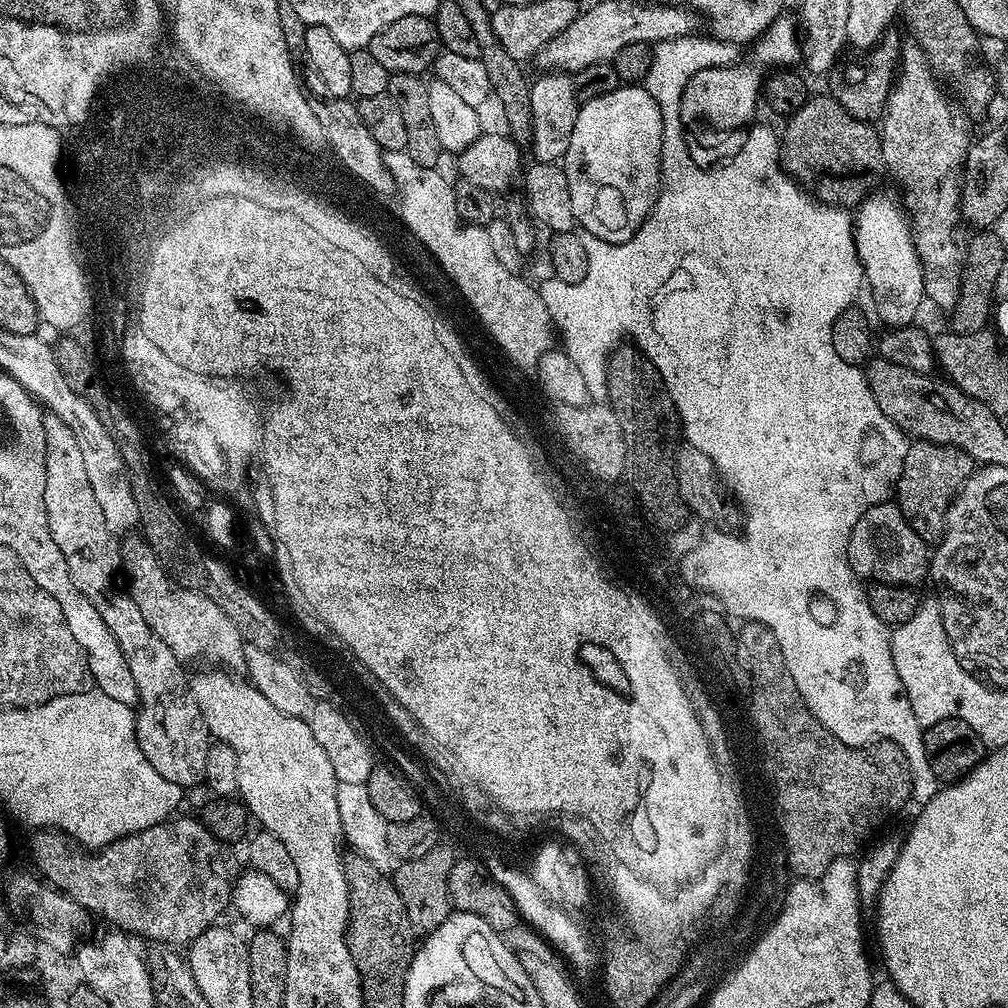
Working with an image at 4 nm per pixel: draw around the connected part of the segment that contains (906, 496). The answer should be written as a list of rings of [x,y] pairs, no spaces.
[[[925,440],[909,443],[900,478],[896,481],[894,500],[903,510],[910,526],[914,526],[914,530],[923,540],[936,542],[943,536],[944,526],[948,522],[948,508],[952,504],[952,499],[956,497],[956,493],[960,491],[960,487],[964,485],[973,471],[973,460],[962,450],[951,448],[949,444],[931,444]]]

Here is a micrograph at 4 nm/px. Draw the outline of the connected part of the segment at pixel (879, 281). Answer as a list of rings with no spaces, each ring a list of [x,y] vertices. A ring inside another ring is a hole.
[[[881,190],[873,191],[860,201],[854,212],[856,249],[864,268],[867,291],[872,291],[876,312],[888,326],[908,326],[913,323],[920,303],[924,304],[922,266],[912,241],[910,217],[901,201],[887,196]]]

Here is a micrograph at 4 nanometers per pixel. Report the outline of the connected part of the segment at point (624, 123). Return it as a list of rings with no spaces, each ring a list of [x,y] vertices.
[[[621,86],[610,94],[602,94],[602,98],[581,103],[578,118],[574,118],[574,134],[570,134],[570,146],[566,146],[562,167],[566,182],[570,182],[570,206],[577,225],[583,231],[611,244],[621,244],[640,229],[642,222],[646,222],[660,193],[664,118],[661,104],[654,102],[642,86]]]

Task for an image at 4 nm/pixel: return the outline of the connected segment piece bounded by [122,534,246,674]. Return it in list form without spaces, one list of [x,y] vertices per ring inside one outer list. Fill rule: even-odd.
[[[129,535],[123,541],[122,572],[125,577],[128,575],[126,591],[138,610],[142,610],[146,626],[150,626],[150,630],[154,630],[154,634],[158,634],[158,638],[170,646],[180,661],[201,660],[204,666],[219,666],[233,674],[244,672],[246,645],[240,629],[223,613],[221,606],[206,598],[206,594],[177,584],[164,571],[164,565],[154,549],[139,535]]]

